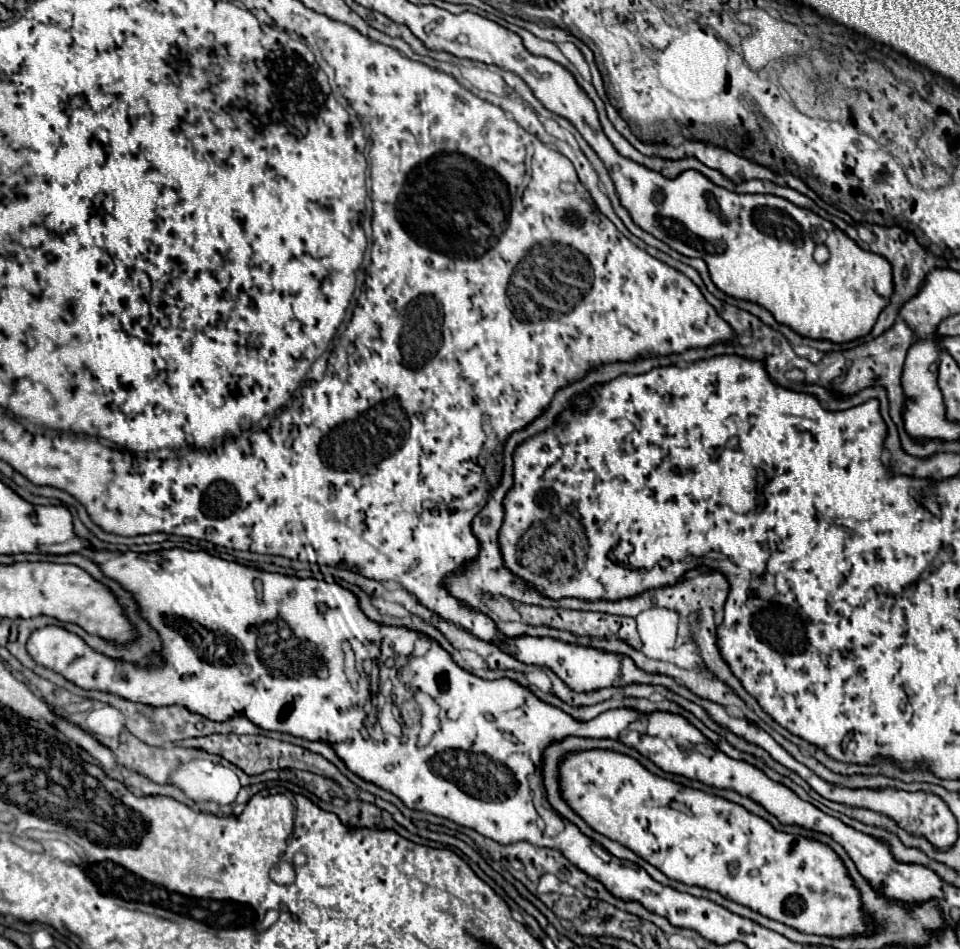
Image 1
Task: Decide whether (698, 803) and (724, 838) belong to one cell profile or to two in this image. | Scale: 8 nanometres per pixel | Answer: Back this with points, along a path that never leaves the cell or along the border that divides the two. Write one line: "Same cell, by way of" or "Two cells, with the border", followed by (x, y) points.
Same cell, by way of (711, 820)

